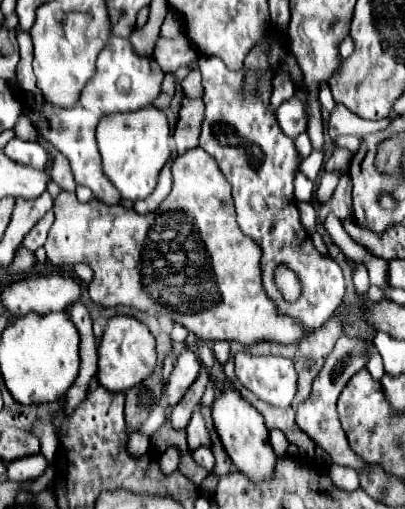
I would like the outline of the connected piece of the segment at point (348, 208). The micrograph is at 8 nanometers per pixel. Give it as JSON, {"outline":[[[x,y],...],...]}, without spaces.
{"outline":[[[349,175],[341,176],[340,181],[331,199],[319,209],[319,218],[325,222],[328,213],[334,213],[342,221],[353,215],[352,209],[352,183]]]}

